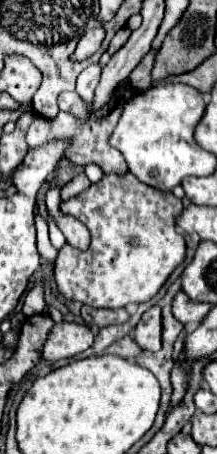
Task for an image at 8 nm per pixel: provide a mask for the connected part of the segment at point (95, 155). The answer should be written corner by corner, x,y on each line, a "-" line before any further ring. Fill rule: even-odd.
130,84
118,86
118,88
112,92
110,102
108,102
104,108
92,112
86,120
78,120
78,118
70,116
68,112
60,112
54,120
42,120
42,118
36,118
36,120
30,124
28,134
26,134
28,146
30,146
30,148
38,148
38,146
42,146
44,142
50,142
50,140
62,136
62,138
70,140
70,146
68,146
66,152
64,152
64,158
66,158
68,162
72,162
72,164
76,164
76,166
96,164
96,166
100,166
102,172
106,172
106,174
118,174
118,176
124,174
124,176
126,176
126,174
128,174
126,162
122,160
120,152
118,152
116,148
110,146
108,138
110,138
110,132
114,130
114,126
118,124
118,118
120,118
120,114
122,114
124,104
130,102
136,94
138,94
138,92
136,92

